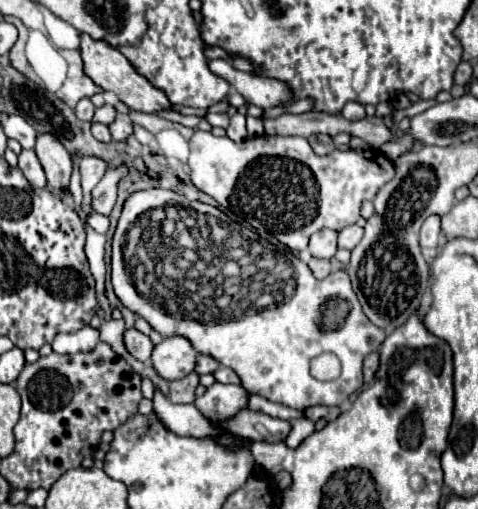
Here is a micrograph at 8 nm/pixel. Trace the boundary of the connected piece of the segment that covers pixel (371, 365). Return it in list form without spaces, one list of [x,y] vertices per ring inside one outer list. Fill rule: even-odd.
[[[372,352],[372,354],[366,356],[366,360],[364,360],[364,382],[366,382],[366,384],[372,382],[376,370],[378,370],[378,362],[380,362],[378,352]]]

